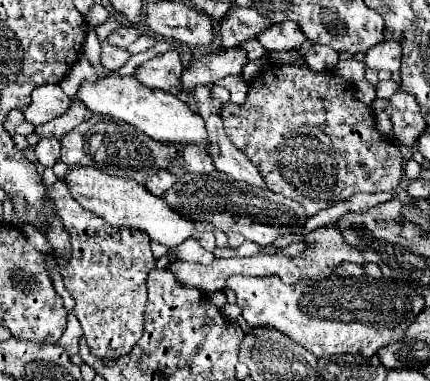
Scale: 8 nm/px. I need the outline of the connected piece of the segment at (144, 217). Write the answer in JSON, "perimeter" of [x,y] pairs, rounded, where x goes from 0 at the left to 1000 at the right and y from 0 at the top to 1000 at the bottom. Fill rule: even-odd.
{"perimeter":[[[193,438],[193,444],[165,444],[151,465],[156,486],[165,491],[165,512],[184,528],[184,538],[230,570],[240,570],[258,591],[314,591],[328,596],[351,633],[379,638],[393,654],[407,643],[421,643],[440,622],[453,617],[453,585],[412,554],[398,549],[379,517],[360,517],[347,507],[333,486],[286,470],[286,465],[258,465],[249,454],[226,449],[221,438]]]}

